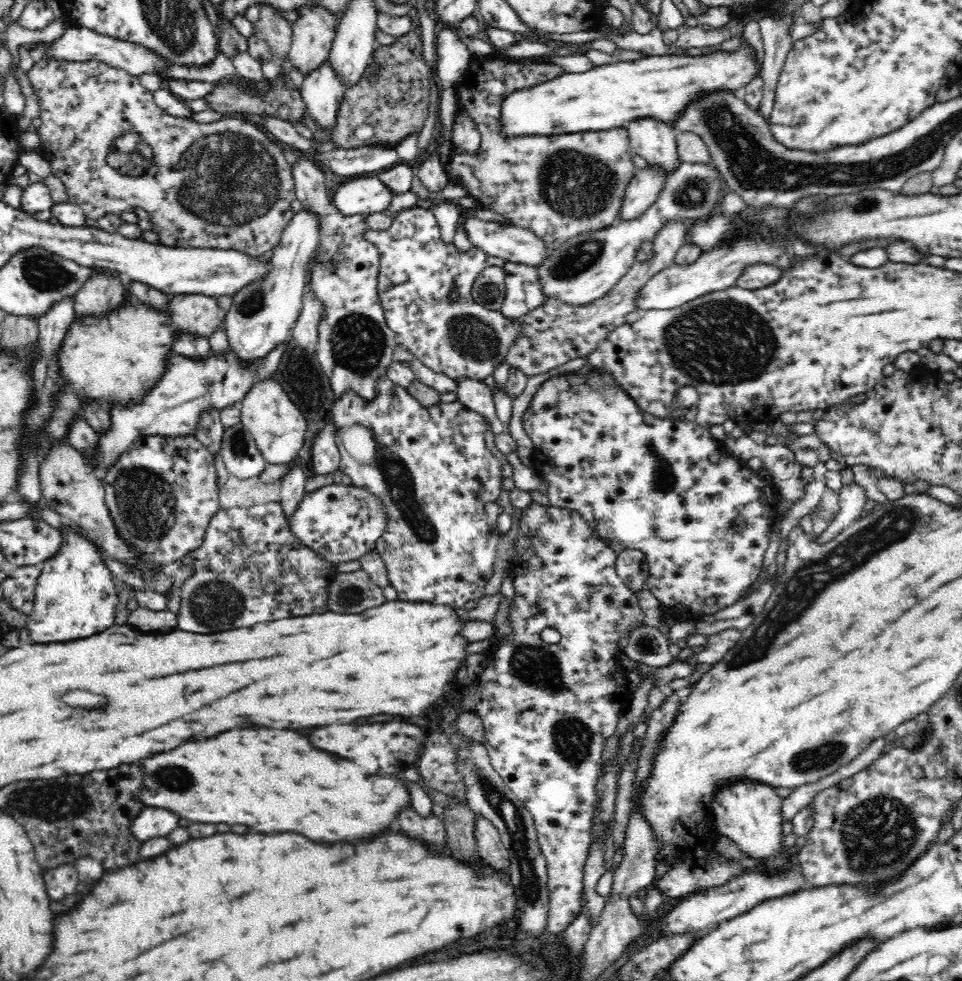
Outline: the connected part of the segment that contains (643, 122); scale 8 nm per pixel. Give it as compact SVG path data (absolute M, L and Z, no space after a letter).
M640 118L630 122L626 128L633 152L642 156L647 166L661 166L668 175L680 166L676 130L672 126L660 120Z

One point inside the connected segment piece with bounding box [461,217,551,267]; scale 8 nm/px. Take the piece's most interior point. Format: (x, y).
(518, 245)

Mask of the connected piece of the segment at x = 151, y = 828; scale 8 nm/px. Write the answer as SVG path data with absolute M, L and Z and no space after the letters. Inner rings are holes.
M145 807L133 821L131 832L141 843L156 837L168 837L176 828L178 820L164 809Z

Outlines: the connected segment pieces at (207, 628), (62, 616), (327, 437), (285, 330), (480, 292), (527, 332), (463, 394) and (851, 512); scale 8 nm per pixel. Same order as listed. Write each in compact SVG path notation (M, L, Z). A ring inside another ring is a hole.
M277 502L218 510L201 545L182 557L182 564L192 566L193 573L178 590L182 599L178 628L196 634L214 634L258 622L328 612L327 588L337 572L334 563L324 560L290 532L282 505Z
M67 524L60 528L62 531L62 548L40 564L42 572L36 580L35 602L33 611L27 616L26 628L29 640L34 644L48 644L48 642L68 642L78 638L88 638L93 634L100 634L114 625L114 610L119 604L117 580L102 561L100 549L83 534L79 526Z
M332 422L315 436L311 446L312 467L315 474L332 474L340 467L340 452L336 439L338 428Z
M303 208L293 214L282 231L280 242L273 248L273 255L268 260L268 274L232 296L233 303L225 314L226 335L230 349L234 349L234 355L242 363L264 359L272 350L290 340L292 328L303 307L303 294L308 290L309 264L318 242L318 215Z
M489 266L482 270L472 285L471 297L488 310L500 310L505 299L506 285L503 267Z
M672 221L661 226L651 240L653 253L644 262L636 262L632 265L612 290L606 293L606 296L584 306L572 306L564 304L563 300L548 298L542 306L521 316L522 334L516 338L516 342L512 344L506 356L509 367L518 368L529 377L536 376L594 352L598 344L605 340L612 330L626 323L624 319L626 314L638 310L635 306L635 298L648 280L675 263L678 249L686 243L685 236L689 225L684 221Z
M460 377L456 385L458 385L457 400L487 419L494 435L506 432L506 425L500 421L495 411L493 390L484 381Z
M859 484L844 485L839 490L839 511L833 521L826 527L824 532L815 539L816 544L830 542L839 532L848 528L853 522L864 514L863 506L866 504L866 490Z

